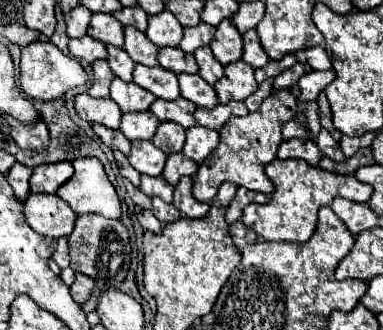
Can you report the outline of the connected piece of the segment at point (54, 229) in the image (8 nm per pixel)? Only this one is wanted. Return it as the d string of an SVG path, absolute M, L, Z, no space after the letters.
M31 192L23 202L23 214L27 224L51 238L69 236L77 214L57 194L35 194Z

